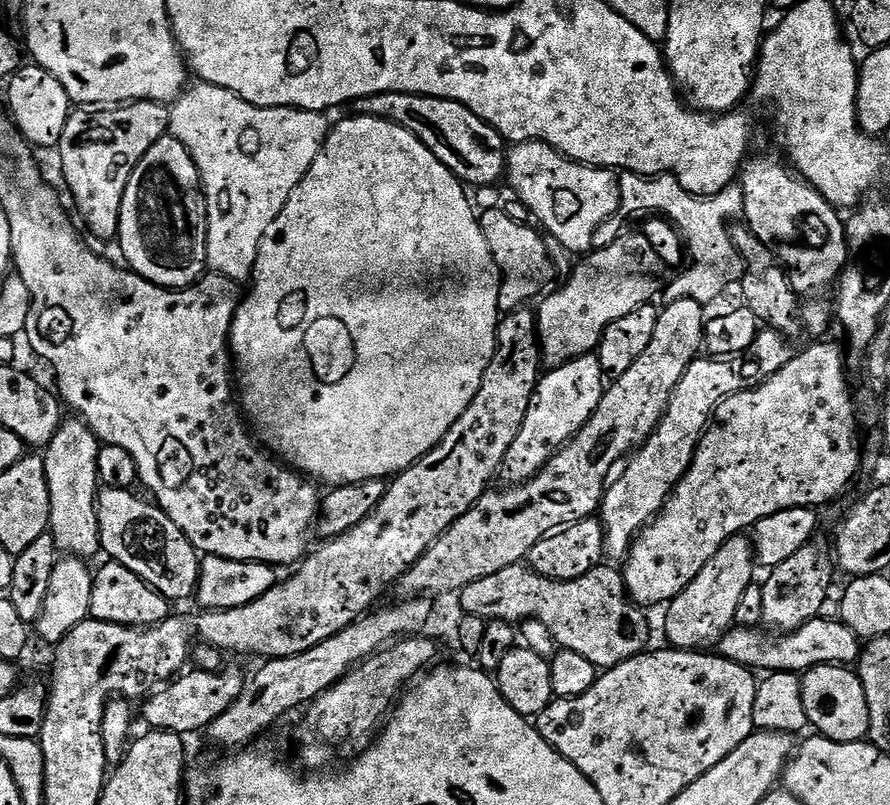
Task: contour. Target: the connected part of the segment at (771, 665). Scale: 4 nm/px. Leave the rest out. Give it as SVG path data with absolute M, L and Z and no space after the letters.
M819 618L806 622L797 632L786 632L783 634L769 634L767 631L759 632L761 629L756 626L733 626L725 632L718 645L719 655L743 664L745 668L759 670L764 668L768 672L795 672L803 674L809 668L819 664L834 664L837 666L852 666L859 661L862 651L862 641L860 637L850 630L839 618L834 620L821 620Z

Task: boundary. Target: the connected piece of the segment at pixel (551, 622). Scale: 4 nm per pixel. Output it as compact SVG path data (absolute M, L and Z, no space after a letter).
M527 563L506 566L506 570L498 570L498 574L490 574L487 578L478 578L478 582L470 582L470 586L460 589L460 612L465 616L477 616L486 622L491 620L507 620L512 625L519 625L526 620L537 620L550 630L557 645L563 650L574 650L574 654L582 654L582 658L596 667L607 670L639 656L649 647L648 620L644 617L645 609L633 602L628 595L628 587L624 584L624 574L619 567L601 566L590 570L590 574L582 574L582 578L573 580L555 580L538 574Z

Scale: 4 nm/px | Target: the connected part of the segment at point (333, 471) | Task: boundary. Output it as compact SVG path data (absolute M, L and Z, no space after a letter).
M352 114L349 120L342 121L337 128L335 125L329 131L318 158L314 158L314 162L310 166L310 170L306 170L302 182L298 182L298 186L294 186L294 194L290 194L290 198L286 198L286 206L282 206L282 214L278 214L278 218L274 218L274 222L270 222L266 234L262 234L262 242L256 251L256 265L250 277L252 289L249 292L247 289L246 295L241 299L232 323L230 351L234 361L234 372L238 377L238 396L242 401L242 412L247 423L258 433L261 445L295 471L303 472L305 476L321 485L328 484L324 486L353 484L370 478L384 480L395 477L397 474L405 472L414 461L420 460L427 452L434 450L434 446L438 446L438 442L442 442L442 438L446 438L450 426L454 426L454 422L458 422L458 418L462 418L462 414L466 414L466 406L470 406L470 402L474 402L474 394L478 394L478 386L482 386L482 374L486 374L486 366L490 366L490 358L494 358L496 349L496 331L502 319L500 310L501 279L498 266L490 254L490 246L486 246L486 234L482 234L477 209L472 209L472 204L468 201L468 196L464 191L466 188L462 181L445 164L438 162L436 155L417 136L410 134L410 130L382 118Z

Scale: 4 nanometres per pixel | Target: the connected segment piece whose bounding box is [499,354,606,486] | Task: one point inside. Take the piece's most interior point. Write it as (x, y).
(565, 399)

